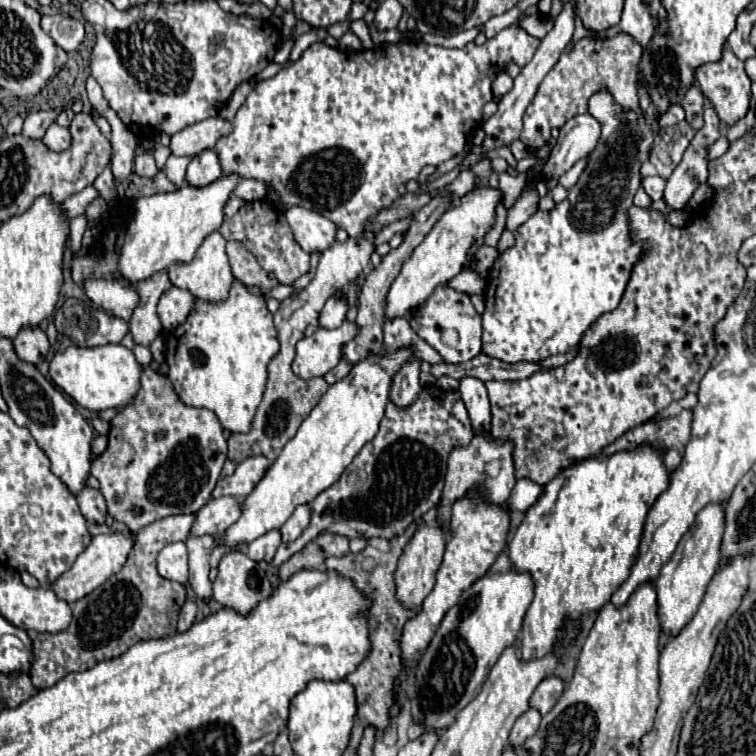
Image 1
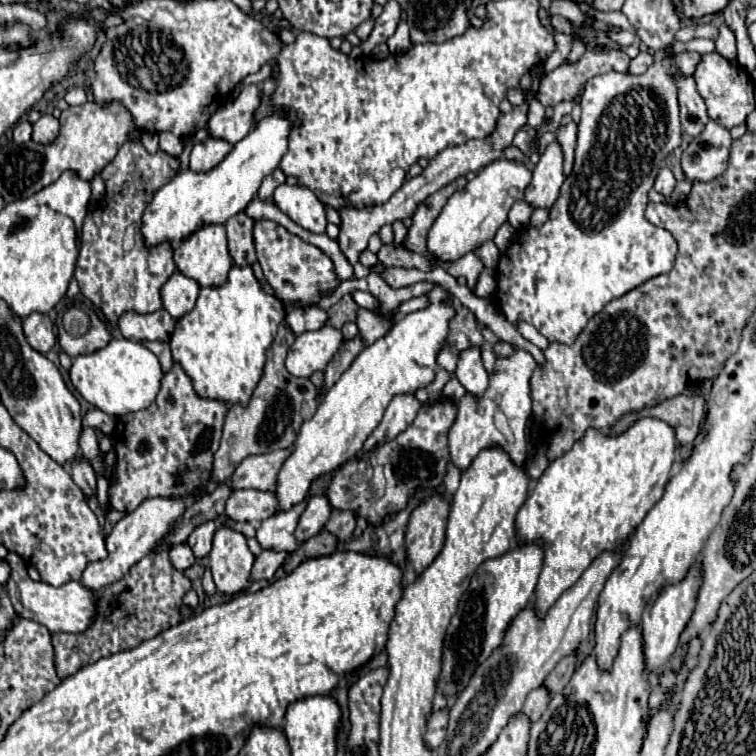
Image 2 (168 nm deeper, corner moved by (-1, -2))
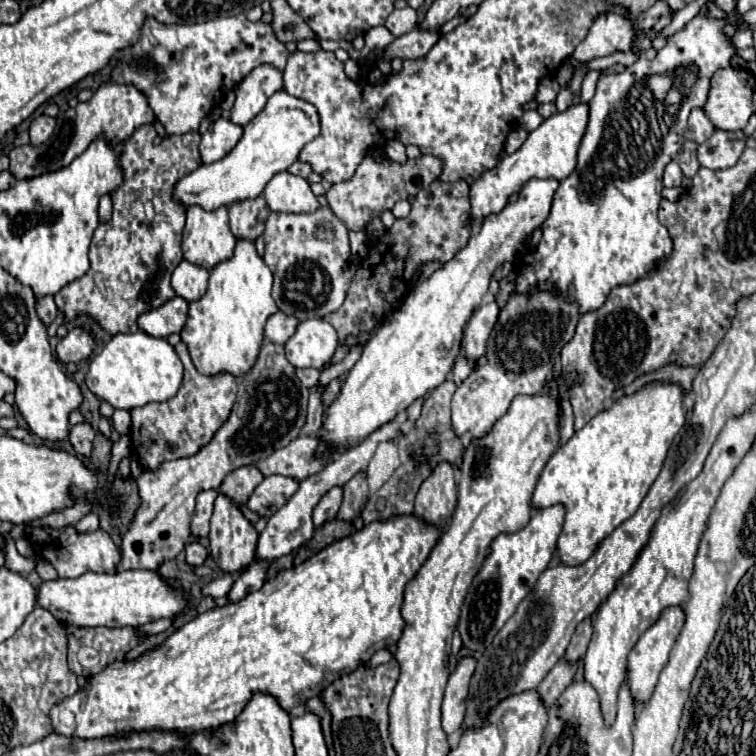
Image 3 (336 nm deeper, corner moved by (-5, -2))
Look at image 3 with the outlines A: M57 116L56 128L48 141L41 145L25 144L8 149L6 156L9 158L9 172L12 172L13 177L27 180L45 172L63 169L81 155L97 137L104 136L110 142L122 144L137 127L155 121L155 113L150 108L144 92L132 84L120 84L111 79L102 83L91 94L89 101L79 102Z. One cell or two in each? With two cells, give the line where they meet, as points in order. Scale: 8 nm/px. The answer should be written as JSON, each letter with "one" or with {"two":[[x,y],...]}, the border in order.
{"A":"one"}

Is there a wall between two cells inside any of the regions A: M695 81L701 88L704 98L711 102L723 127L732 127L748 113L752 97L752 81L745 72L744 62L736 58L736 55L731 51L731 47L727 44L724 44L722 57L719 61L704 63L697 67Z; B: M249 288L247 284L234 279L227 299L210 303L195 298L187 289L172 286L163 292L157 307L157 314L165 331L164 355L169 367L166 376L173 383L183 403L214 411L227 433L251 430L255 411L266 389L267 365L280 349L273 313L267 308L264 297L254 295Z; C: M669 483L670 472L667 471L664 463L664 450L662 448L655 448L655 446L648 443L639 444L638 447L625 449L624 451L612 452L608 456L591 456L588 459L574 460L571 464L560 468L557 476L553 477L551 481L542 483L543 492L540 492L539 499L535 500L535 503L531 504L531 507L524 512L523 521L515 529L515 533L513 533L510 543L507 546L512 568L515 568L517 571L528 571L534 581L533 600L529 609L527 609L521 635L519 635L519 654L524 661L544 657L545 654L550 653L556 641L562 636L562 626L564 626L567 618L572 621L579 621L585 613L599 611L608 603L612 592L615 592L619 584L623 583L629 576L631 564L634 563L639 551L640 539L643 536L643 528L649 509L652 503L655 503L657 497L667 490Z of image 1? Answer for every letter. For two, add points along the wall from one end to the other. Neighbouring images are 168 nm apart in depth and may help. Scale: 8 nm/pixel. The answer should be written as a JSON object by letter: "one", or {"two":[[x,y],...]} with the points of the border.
{"A":"one","B":{"two":[[195,298],[186,318],[171,331],[165,333]]},"C":"one"}

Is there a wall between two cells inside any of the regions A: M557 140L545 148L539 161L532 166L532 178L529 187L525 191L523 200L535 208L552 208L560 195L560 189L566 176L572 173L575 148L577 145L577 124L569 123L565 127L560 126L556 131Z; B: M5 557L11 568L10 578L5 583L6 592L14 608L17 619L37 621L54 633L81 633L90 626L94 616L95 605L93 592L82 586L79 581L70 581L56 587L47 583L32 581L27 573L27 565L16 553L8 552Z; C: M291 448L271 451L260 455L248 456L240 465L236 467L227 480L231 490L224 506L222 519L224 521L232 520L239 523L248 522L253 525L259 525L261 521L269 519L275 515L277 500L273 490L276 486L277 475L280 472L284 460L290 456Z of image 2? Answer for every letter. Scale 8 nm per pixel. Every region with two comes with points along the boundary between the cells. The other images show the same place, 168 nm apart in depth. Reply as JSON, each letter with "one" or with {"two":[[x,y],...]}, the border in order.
{"A":{"two":[[557,139],[563,152],[562,170],[565,176]]},"B":"one","C":{"two":[[231,491],[242,488],[272,491]]}}

